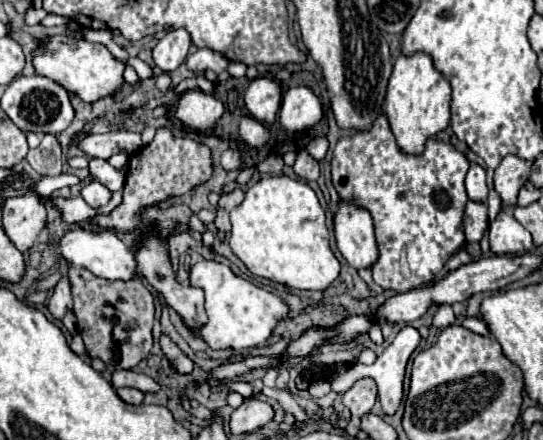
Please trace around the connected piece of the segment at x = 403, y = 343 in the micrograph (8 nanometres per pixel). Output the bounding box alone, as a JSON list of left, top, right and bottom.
[332,326,422,414]

